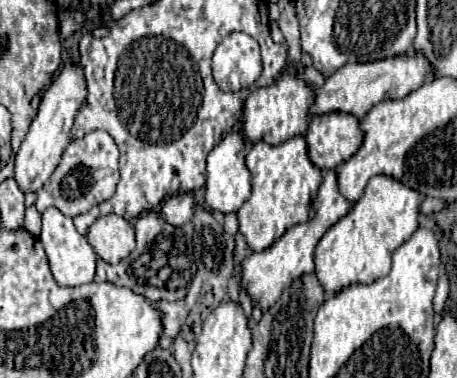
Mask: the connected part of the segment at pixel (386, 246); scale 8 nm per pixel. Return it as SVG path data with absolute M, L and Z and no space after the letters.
M372 177L356 205L334 223L318 241L314 251L314 275L326 295L334 295L356 283L374 283L390 273L392 253L418 229L420 193L396 185L392 177Z

